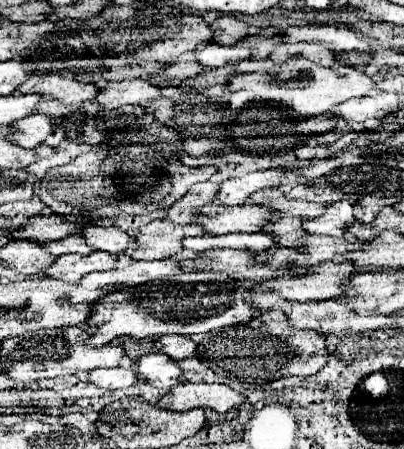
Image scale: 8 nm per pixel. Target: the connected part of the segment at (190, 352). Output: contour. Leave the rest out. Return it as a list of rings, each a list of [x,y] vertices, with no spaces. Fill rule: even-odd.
[[[180,334],[158,338],[156,348],[176,360],[184,360],[198,354],[198,342],[194,342],[190,336],[180,336]]]

